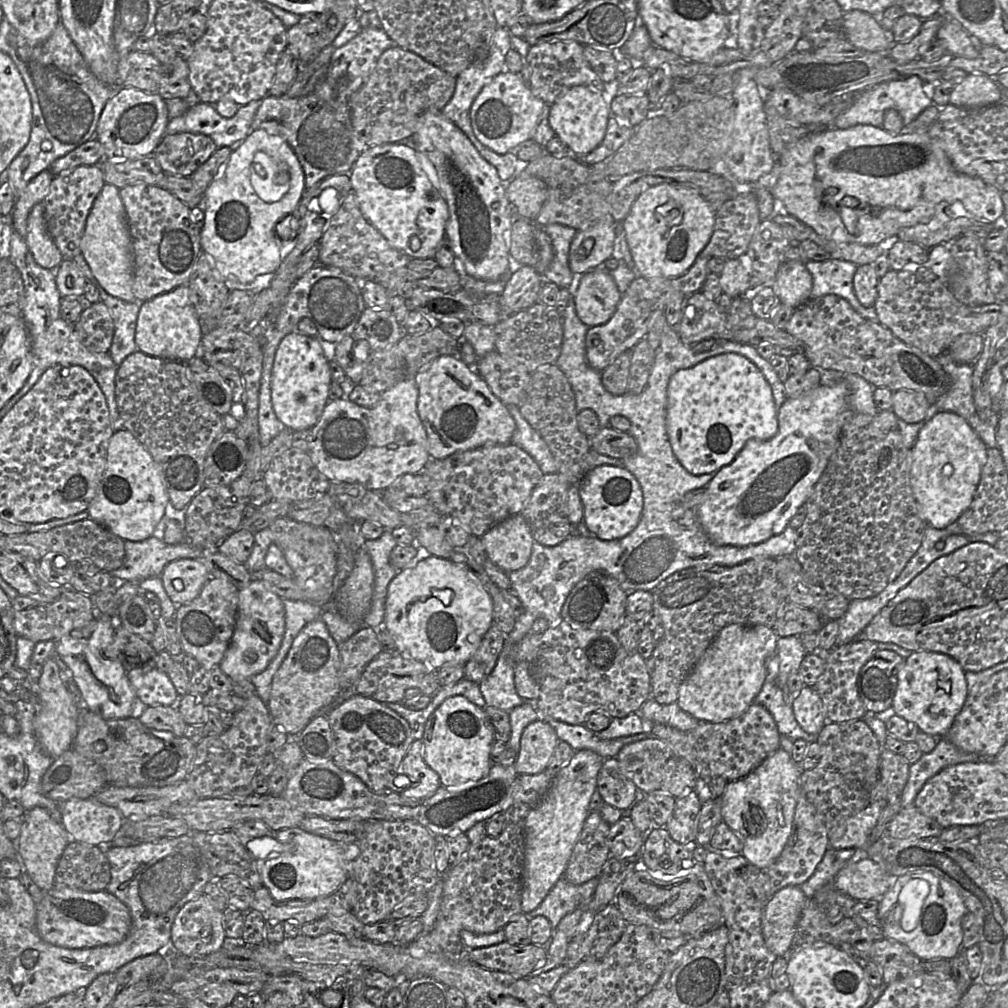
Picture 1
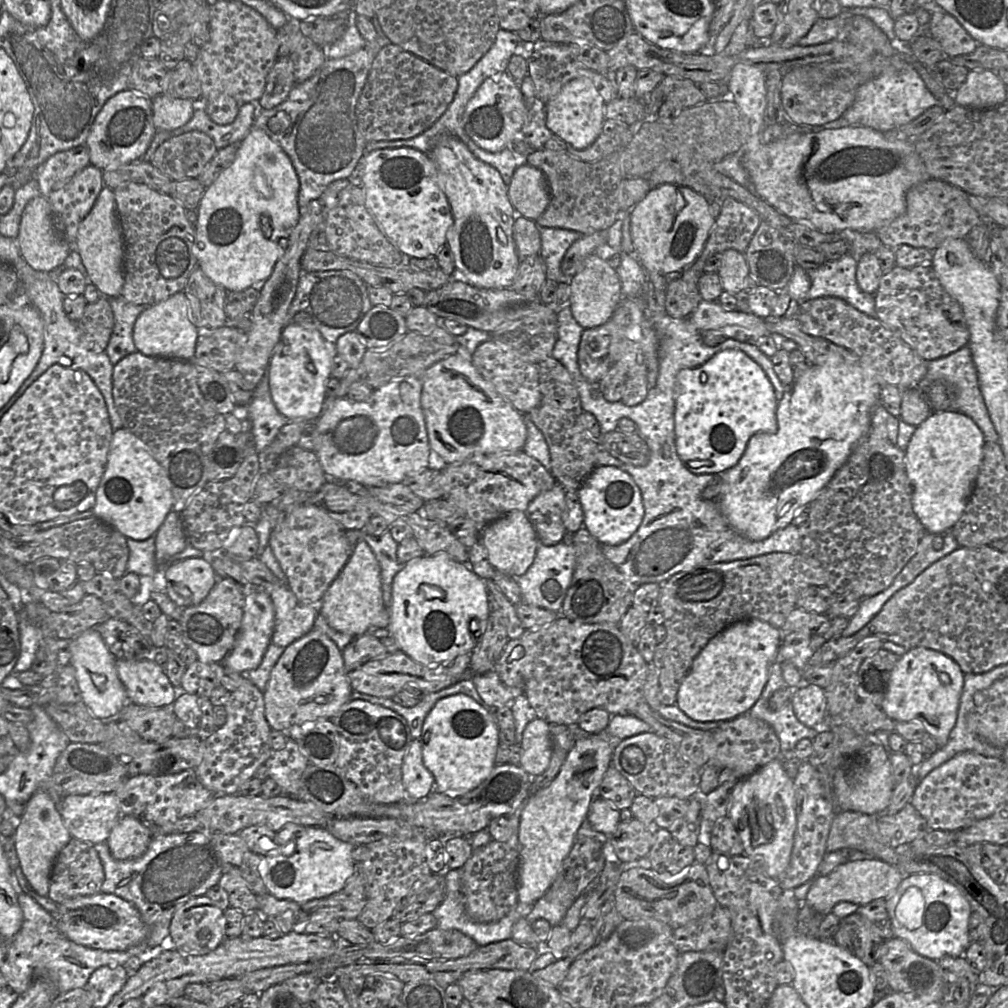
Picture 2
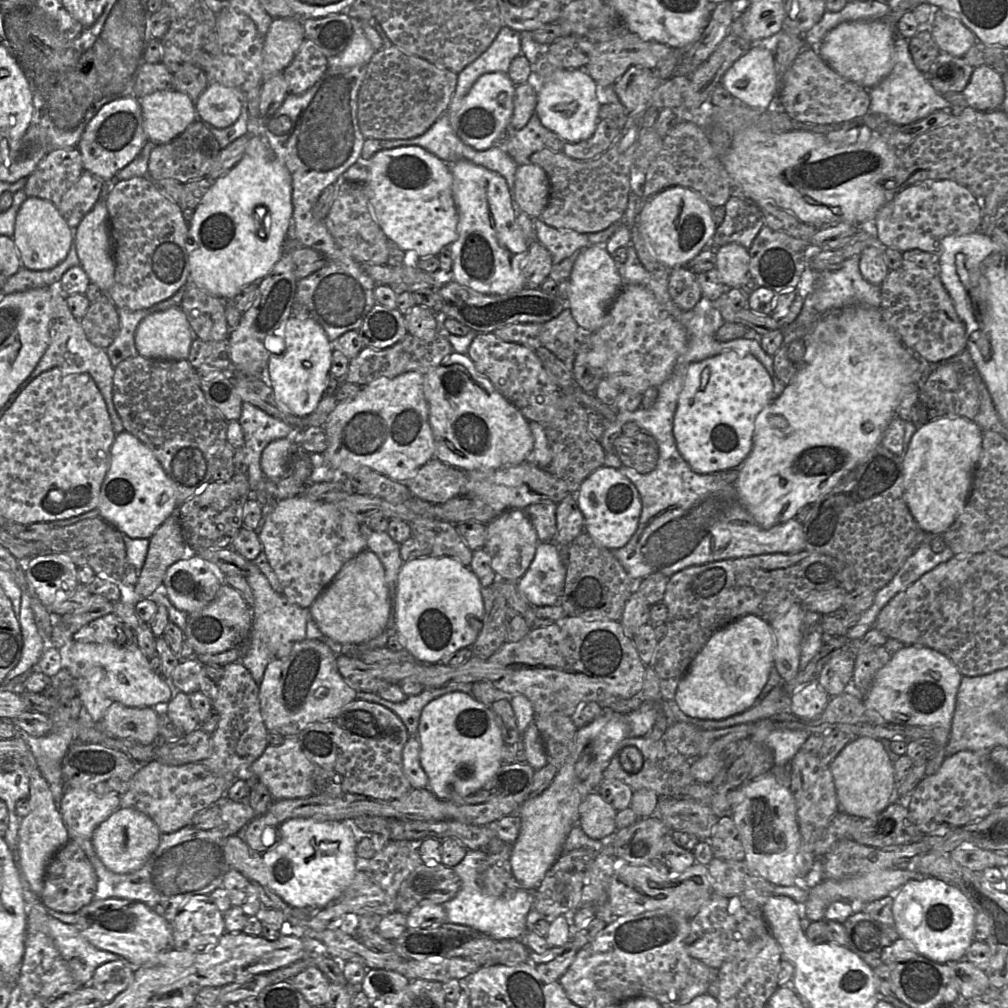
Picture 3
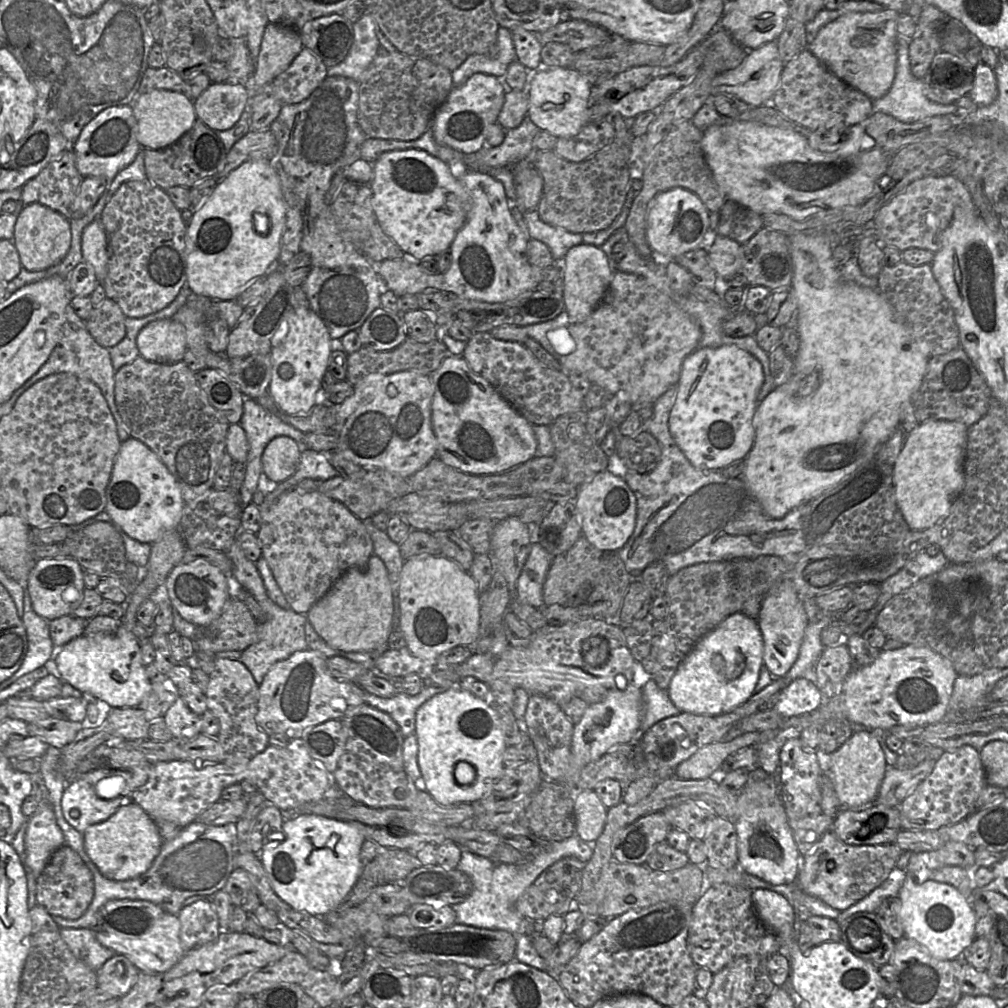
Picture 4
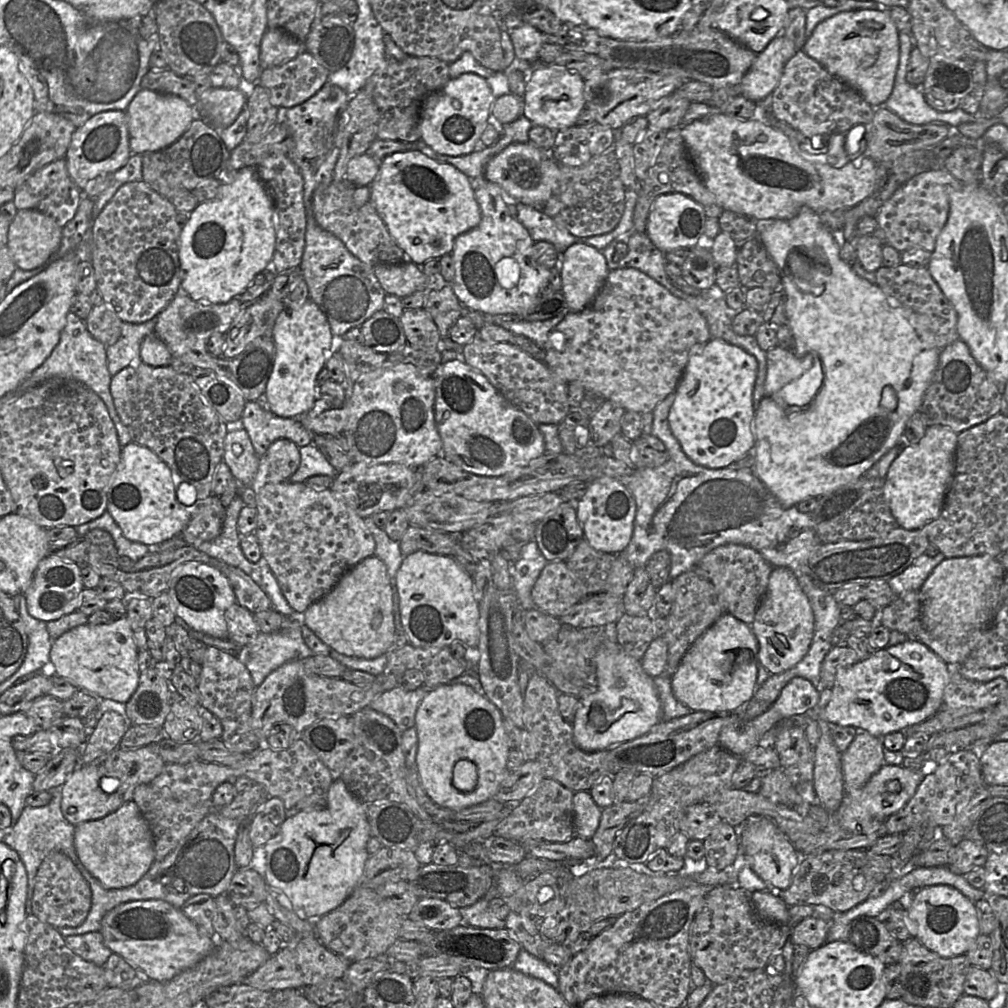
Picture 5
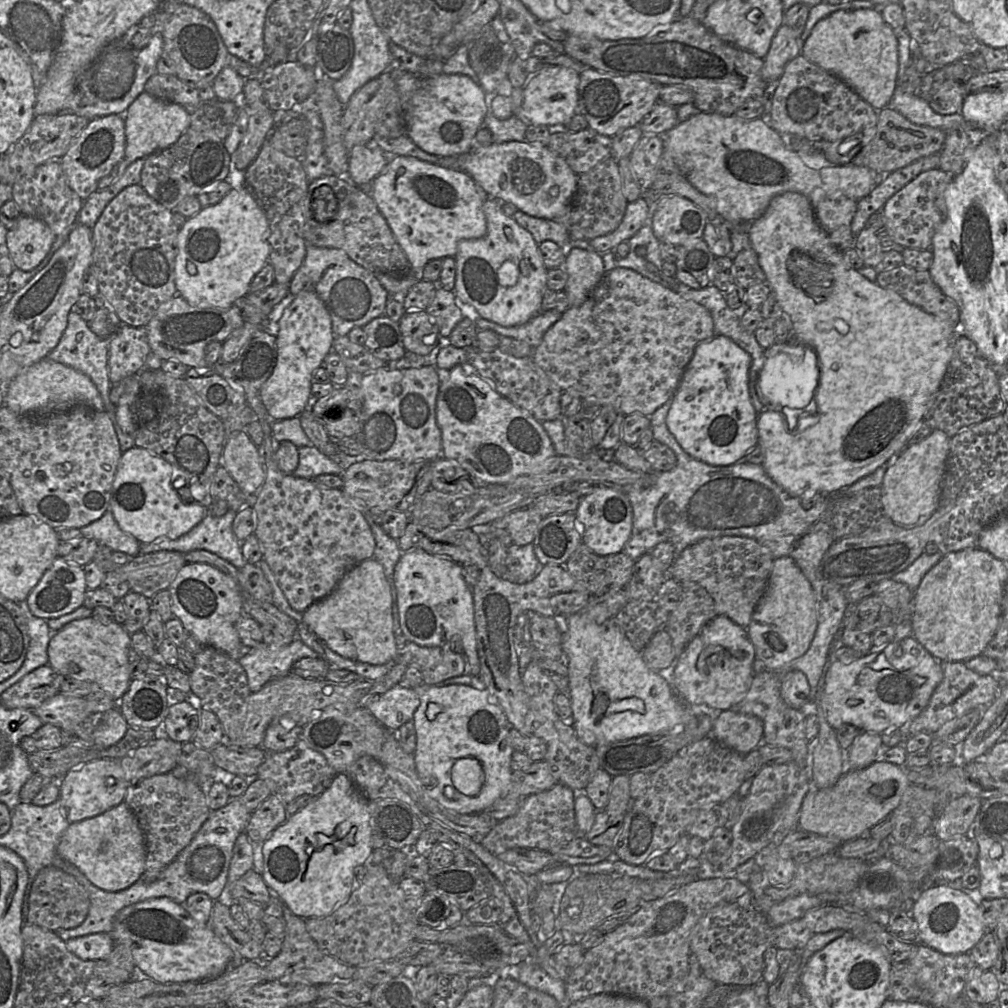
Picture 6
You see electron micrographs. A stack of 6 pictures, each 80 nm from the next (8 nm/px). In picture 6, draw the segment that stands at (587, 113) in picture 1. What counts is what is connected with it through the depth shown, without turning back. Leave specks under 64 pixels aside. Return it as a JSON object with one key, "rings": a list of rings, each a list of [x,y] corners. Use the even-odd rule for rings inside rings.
{"rings":[[[551,66],[533,74],[523,86],[522,110],[525,122],[532,125],[562,125],[576,113],[579,74],[563,66]]]}

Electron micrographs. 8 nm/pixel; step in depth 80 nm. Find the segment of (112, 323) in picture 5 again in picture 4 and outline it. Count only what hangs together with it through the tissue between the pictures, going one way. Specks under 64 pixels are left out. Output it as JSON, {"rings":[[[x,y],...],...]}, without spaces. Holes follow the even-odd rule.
{"rings":[[[106,297],[98,306],[93,307],[85,320],[86,328],[99,345],[111,348],[126,334],[125,317],[120,307]]]}

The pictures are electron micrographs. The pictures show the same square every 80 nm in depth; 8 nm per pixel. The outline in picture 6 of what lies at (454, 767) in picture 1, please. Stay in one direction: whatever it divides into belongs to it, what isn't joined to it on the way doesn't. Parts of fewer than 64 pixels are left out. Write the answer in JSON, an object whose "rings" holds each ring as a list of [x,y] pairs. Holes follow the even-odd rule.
{"rings":[[[425,683],[415,687],[414,691],[420,697],[420,705],[413,716],[416,730],[414,761],[427,794],[445,809],[465,815],[481,813],[498,799],[506,797],[514,752],[509,742],[511,726],[488,691],[465,684],[438,686]],[[465,757],[476,758],[484,772],[482,789],[473,797],[460,793],[451,779],[454,763]]]}

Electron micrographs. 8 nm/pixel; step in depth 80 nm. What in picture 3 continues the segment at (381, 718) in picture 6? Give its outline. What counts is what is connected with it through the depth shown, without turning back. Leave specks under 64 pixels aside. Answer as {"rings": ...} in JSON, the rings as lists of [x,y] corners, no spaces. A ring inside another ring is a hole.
{"rings":[[[450,685],[441,688],[425,688],[422,693],[414,696],[407,696],[406,700],[400,703],[390,702],[381,698],[376,693],[369,692],[357,692],[356,699],[377,703],[390,709],[402,720],[407,728],[409,736],[417,736],[418,723],[423,708],[430,701],[435,699],[436,695],[449,691]]]}

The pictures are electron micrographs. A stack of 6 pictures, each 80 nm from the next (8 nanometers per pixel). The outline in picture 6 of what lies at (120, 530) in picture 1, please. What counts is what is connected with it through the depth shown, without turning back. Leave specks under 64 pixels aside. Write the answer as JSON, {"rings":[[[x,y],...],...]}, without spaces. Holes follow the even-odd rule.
{"rings":[[[134,446],[122,452],[110,500],[110,508],[119,527],[124,532],[131,534],[142,544],[152,543],[158,539],[177,539],[199,524],[208,514],[208,508],[198,502],[203,500],[204,490],[201,485],[187,485],[195,501],[184,500],[178,494],[177,489],[174,488],[174,482],[177,478],[185,478],[185,473],[147,449]]]}

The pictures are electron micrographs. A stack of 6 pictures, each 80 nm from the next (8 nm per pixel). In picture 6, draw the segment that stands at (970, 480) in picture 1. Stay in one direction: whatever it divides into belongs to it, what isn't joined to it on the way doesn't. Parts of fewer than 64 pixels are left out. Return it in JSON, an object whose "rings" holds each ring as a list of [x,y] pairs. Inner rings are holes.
{"rings":[[[932,430],[922,441],[907,445],[893,465],[885,471],[881,488],[884,516],[895,524],[912,528],[927,521],[936,510],[950,438],[941,430]]]}

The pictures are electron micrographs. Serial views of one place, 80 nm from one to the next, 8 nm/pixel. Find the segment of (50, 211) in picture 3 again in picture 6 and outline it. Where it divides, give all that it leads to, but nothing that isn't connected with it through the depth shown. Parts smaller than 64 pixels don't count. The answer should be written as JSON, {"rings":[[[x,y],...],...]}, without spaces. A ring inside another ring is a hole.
{"rings":[[[20,215],[6,237],[14,266],[22,271],[34,269],[49,253],[56,237],[44,221]]]}

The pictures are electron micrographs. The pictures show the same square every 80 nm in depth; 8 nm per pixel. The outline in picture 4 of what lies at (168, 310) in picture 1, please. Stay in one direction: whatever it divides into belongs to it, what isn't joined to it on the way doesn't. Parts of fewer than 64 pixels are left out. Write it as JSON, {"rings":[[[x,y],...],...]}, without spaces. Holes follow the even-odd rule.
{"rings":[[[173,318],[150,322],[137,336],[140,356],[156,363],[177,363],[187,351],[184,326]]]}

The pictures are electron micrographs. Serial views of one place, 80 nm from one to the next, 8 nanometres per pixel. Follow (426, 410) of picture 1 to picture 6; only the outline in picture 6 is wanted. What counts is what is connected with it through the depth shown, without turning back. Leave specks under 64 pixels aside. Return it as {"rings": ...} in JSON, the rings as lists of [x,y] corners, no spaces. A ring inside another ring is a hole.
{"rings":[[[468,364],[457,365],[450,369],[448,379],[440,383],[436,403],[436,420],[442,434],[441,457],[455,461],[467,472],[486,483],[509,483],[518,476],[531,473],[547,459],[556,455],[542,424],[528,411],[517,407],[500,395]]]}

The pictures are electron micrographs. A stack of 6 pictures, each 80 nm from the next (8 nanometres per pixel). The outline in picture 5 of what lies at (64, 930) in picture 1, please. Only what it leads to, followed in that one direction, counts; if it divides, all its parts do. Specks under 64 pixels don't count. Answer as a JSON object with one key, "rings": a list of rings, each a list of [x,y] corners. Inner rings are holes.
{"rings":[[[158,899],[131,901],[114,907],[103,917],[100,933],[113,953],[121,955],[148,979],[161,982],[194,967],[217,944],[217,938],[201,932],[181,909]]]}

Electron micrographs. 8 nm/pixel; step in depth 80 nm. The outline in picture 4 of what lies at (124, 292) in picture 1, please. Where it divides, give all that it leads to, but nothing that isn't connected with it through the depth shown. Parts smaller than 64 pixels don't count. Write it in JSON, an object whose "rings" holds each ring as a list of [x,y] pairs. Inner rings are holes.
{"rings":[[[96,218],[83,230],[82,256],[94,267],[98,283],[103,282],[108,270],[108,254],[107,235],[100,218]]]}

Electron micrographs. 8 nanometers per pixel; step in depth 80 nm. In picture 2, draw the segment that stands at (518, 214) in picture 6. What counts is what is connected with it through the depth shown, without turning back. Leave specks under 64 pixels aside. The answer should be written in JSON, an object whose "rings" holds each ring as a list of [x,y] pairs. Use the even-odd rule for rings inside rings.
{"rings":[[[539,226],[541,236],[540,255],[546,265],[547,279],[557,283],[568,282],[561,271],[561,263],[570,246],[583,234],[562,228]]]}

